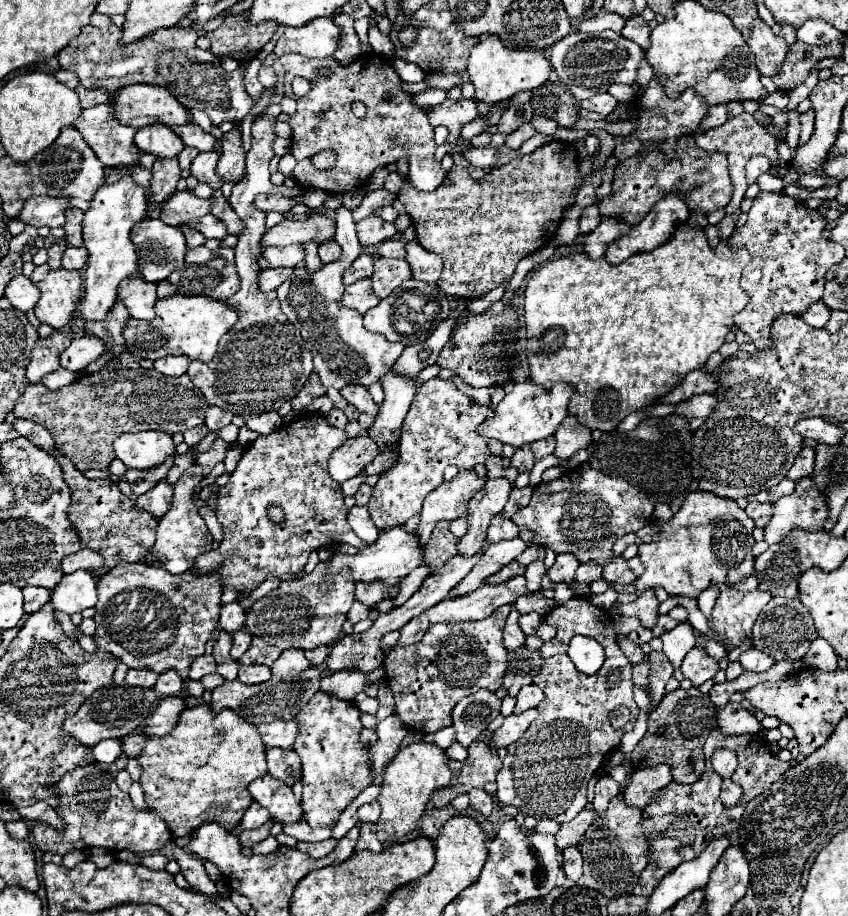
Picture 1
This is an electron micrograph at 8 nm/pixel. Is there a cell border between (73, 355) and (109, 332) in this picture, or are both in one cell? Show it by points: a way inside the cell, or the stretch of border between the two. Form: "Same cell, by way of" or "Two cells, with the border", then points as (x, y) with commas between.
Two cells, with the border (84, 334), (89, 337), (94, 337), (103, 340), (105, 346), (104, 355), (98, 361), (88, 364), (88, 367), (85, 370)

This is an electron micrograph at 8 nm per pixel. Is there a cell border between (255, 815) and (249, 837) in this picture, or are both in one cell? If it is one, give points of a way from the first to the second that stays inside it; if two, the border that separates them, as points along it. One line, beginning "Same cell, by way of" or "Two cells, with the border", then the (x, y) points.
Two cells, with the border (243, 829), (251, 830), (254, 828), (259, 828), (260, 826), (262, 826), (262, 824), (267, 824), (269, 821), (273, 821)

